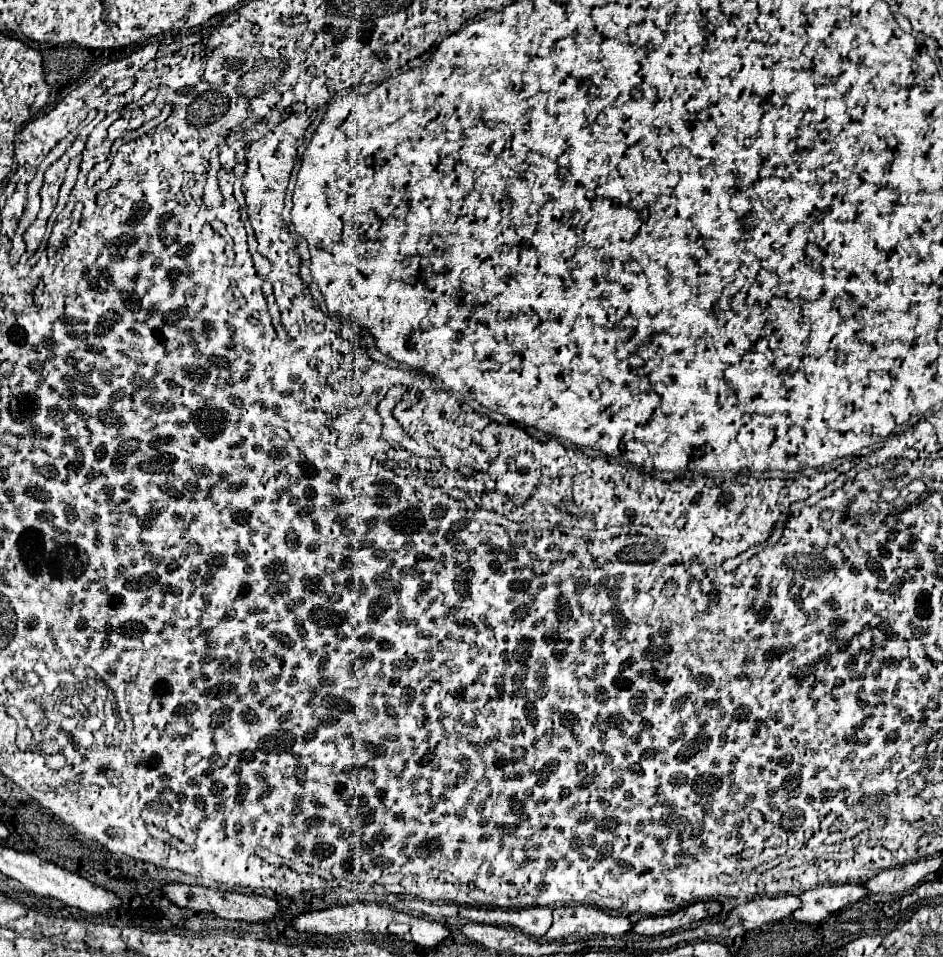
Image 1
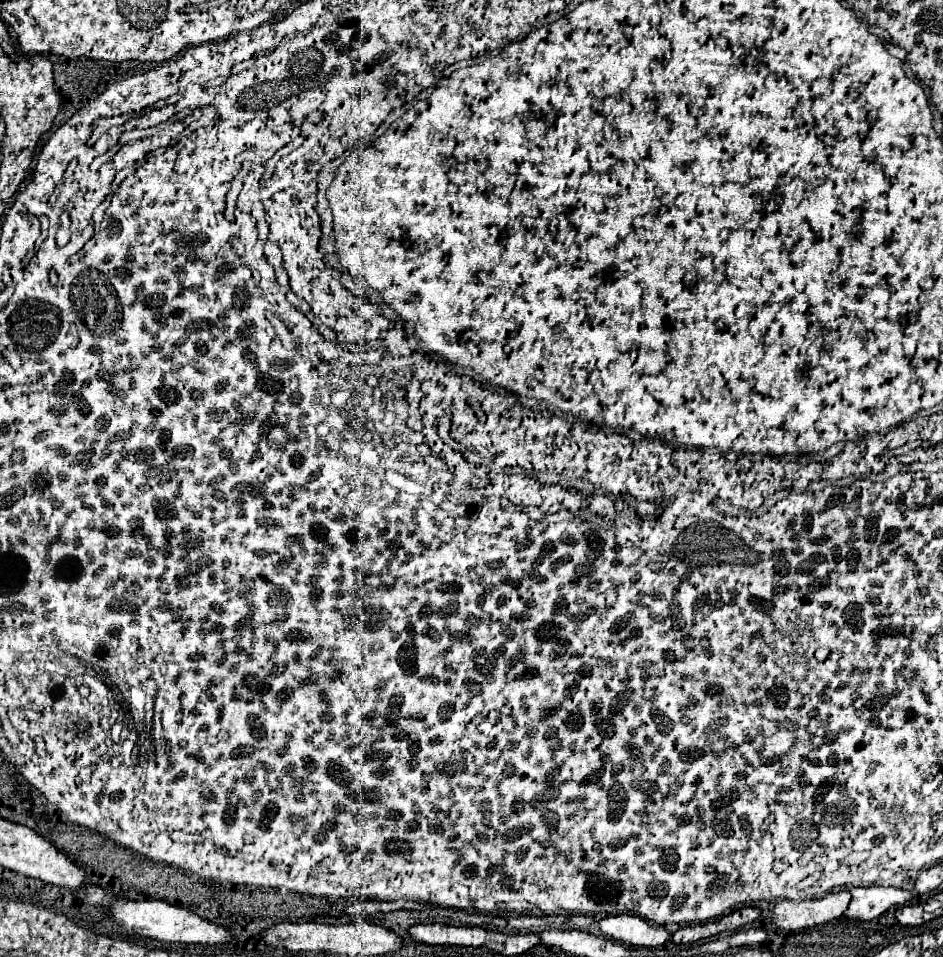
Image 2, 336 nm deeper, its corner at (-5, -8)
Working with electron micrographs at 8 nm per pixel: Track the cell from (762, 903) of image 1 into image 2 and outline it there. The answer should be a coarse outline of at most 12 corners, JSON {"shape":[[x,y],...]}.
{"shape":[[843,889],[815,901],[781,901],[773,925],[797,931],[841,917]]}

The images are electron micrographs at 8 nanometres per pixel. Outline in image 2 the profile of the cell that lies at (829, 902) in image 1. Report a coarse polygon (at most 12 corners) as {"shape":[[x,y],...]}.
{"shape":[[853,887],[843,917],[871,921],[913,895],[895,887]]}

